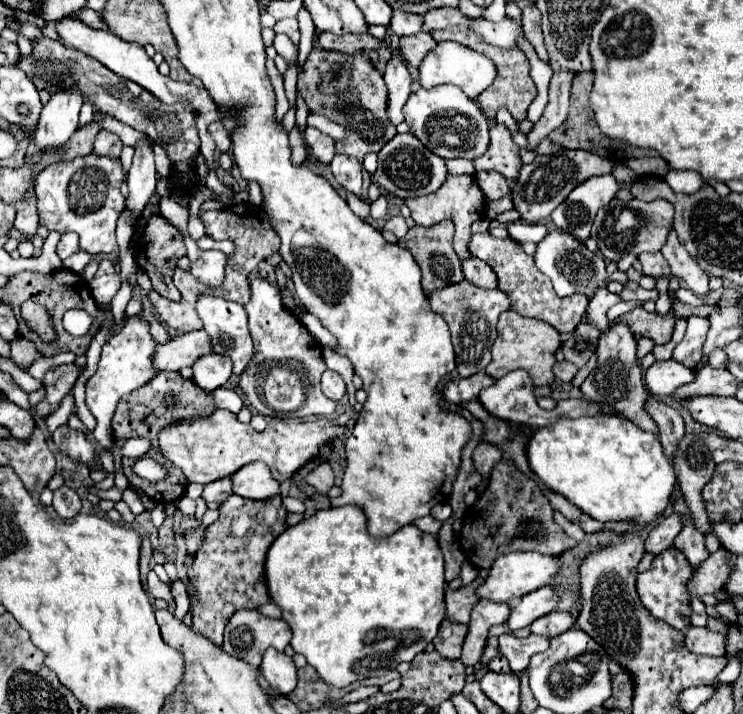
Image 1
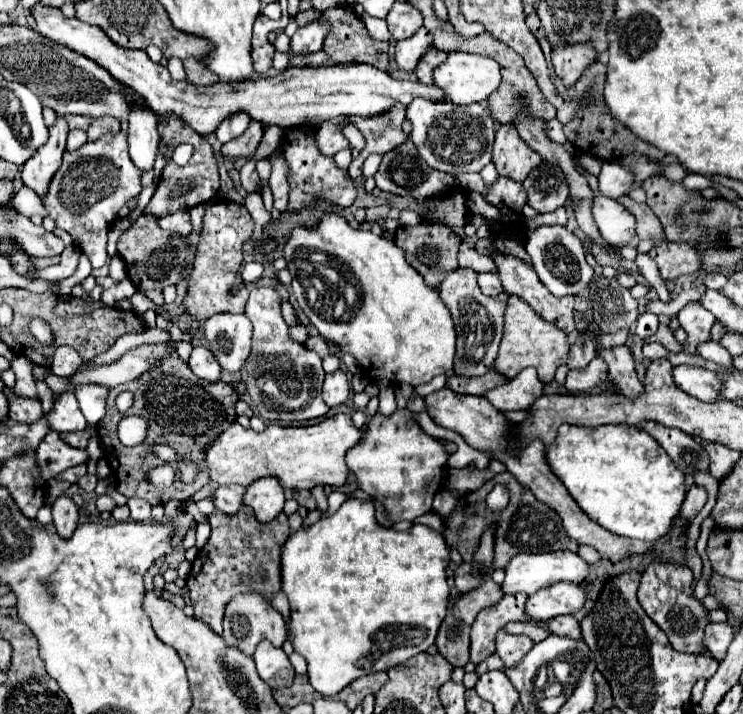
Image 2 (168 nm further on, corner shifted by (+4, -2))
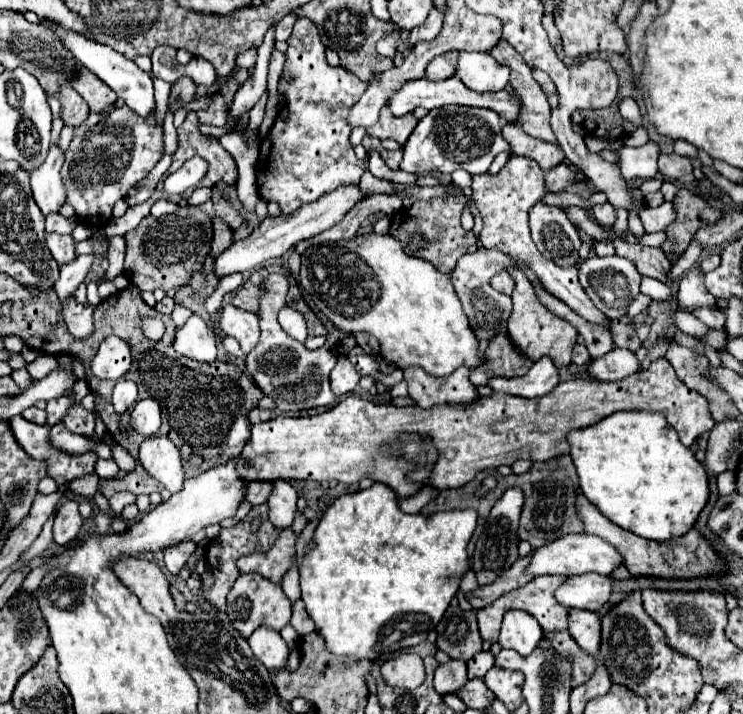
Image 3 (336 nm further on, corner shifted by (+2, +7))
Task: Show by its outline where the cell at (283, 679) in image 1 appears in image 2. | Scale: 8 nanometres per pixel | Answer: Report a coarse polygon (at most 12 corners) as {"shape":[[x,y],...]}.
{"shape":[[262,640],[256,670],[270,688],[292,686],[296,676],[282,648]]}

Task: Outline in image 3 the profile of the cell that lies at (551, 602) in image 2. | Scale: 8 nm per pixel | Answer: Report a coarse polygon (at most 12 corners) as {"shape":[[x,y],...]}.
{"shape":[[568,577],[554,593],[564,607],[596,611],[610,595],[610,577]]}

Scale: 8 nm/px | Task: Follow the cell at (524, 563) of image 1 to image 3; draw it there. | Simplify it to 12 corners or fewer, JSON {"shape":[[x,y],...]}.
{"shape":[[596,535],[532,551],[528,575],[610,575],[622,563]]}

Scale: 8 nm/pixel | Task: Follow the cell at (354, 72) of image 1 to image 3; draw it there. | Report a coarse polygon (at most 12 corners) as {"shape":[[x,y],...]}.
{"shape":[[380,111],[380,121],[366,129],[370,137],[406,143],[416,127],[408,113],[394,117]]}

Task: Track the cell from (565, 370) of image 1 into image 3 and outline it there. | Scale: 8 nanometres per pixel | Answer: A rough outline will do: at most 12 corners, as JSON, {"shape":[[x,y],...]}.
{"shape":[[614,347],[588,365],[598,381],[616,381],[640,371],[630,349]]}

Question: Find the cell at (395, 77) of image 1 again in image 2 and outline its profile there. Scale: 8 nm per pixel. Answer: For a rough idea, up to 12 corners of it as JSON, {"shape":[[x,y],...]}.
{"shape":[[420,28],[408,40],[398,40],[394,60],[398,68],[412,72],[432,34]]}

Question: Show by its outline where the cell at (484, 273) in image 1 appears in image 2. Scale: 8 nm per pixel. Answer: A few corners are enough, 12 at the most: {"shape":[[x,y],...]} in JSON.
{"shape":[[478,274],[478,286],[486,296],[504,292],[498,274]]}

